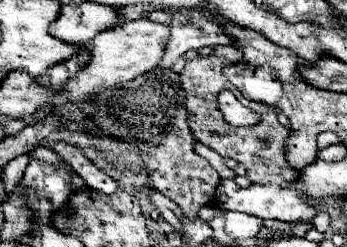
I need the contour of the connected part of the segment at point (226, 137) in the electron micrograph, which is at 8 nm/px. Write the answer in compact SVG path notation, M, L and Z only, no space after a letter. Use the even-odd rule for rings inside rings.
M219 45L213 49L211 55L195 57L193 61L185 63L179 79L181 79L181 87L185 91L185 109L187 109L189 129L199 143L211 147L221 157L231 157L237 163L245 165L249 181L253 181L253 183L257 183L257 181L277 183L277 185L293 183L299 177L299 173L293 171L285 161L285 139L289 135L289 129L277 121L275 109L263 105L263 103L243 99L243 103L247 107L253 107L253 111L257 111L261 115L261 121L253 127L233 127L223 119L223 115L217 107L219 91L231 89L231 83L223 75L223 67L231 65L231 63L239 63L239 61L241 61L241 51L237 47Z

